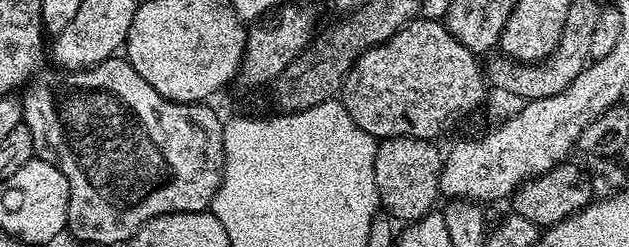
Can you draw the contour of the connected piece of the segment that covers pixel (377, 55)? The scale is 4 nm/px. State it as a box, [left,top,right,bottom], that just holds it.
[341,16,489,140]

